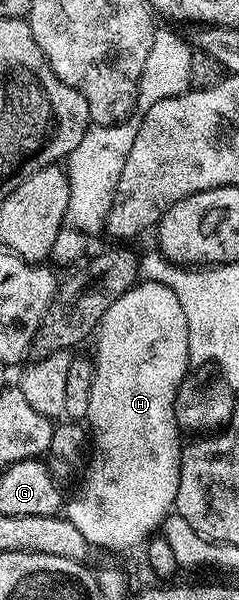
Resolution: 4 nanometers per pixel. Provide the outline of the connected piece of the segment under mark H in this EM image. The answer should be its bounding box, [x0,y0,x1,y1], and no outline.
[66,281,190,551]

